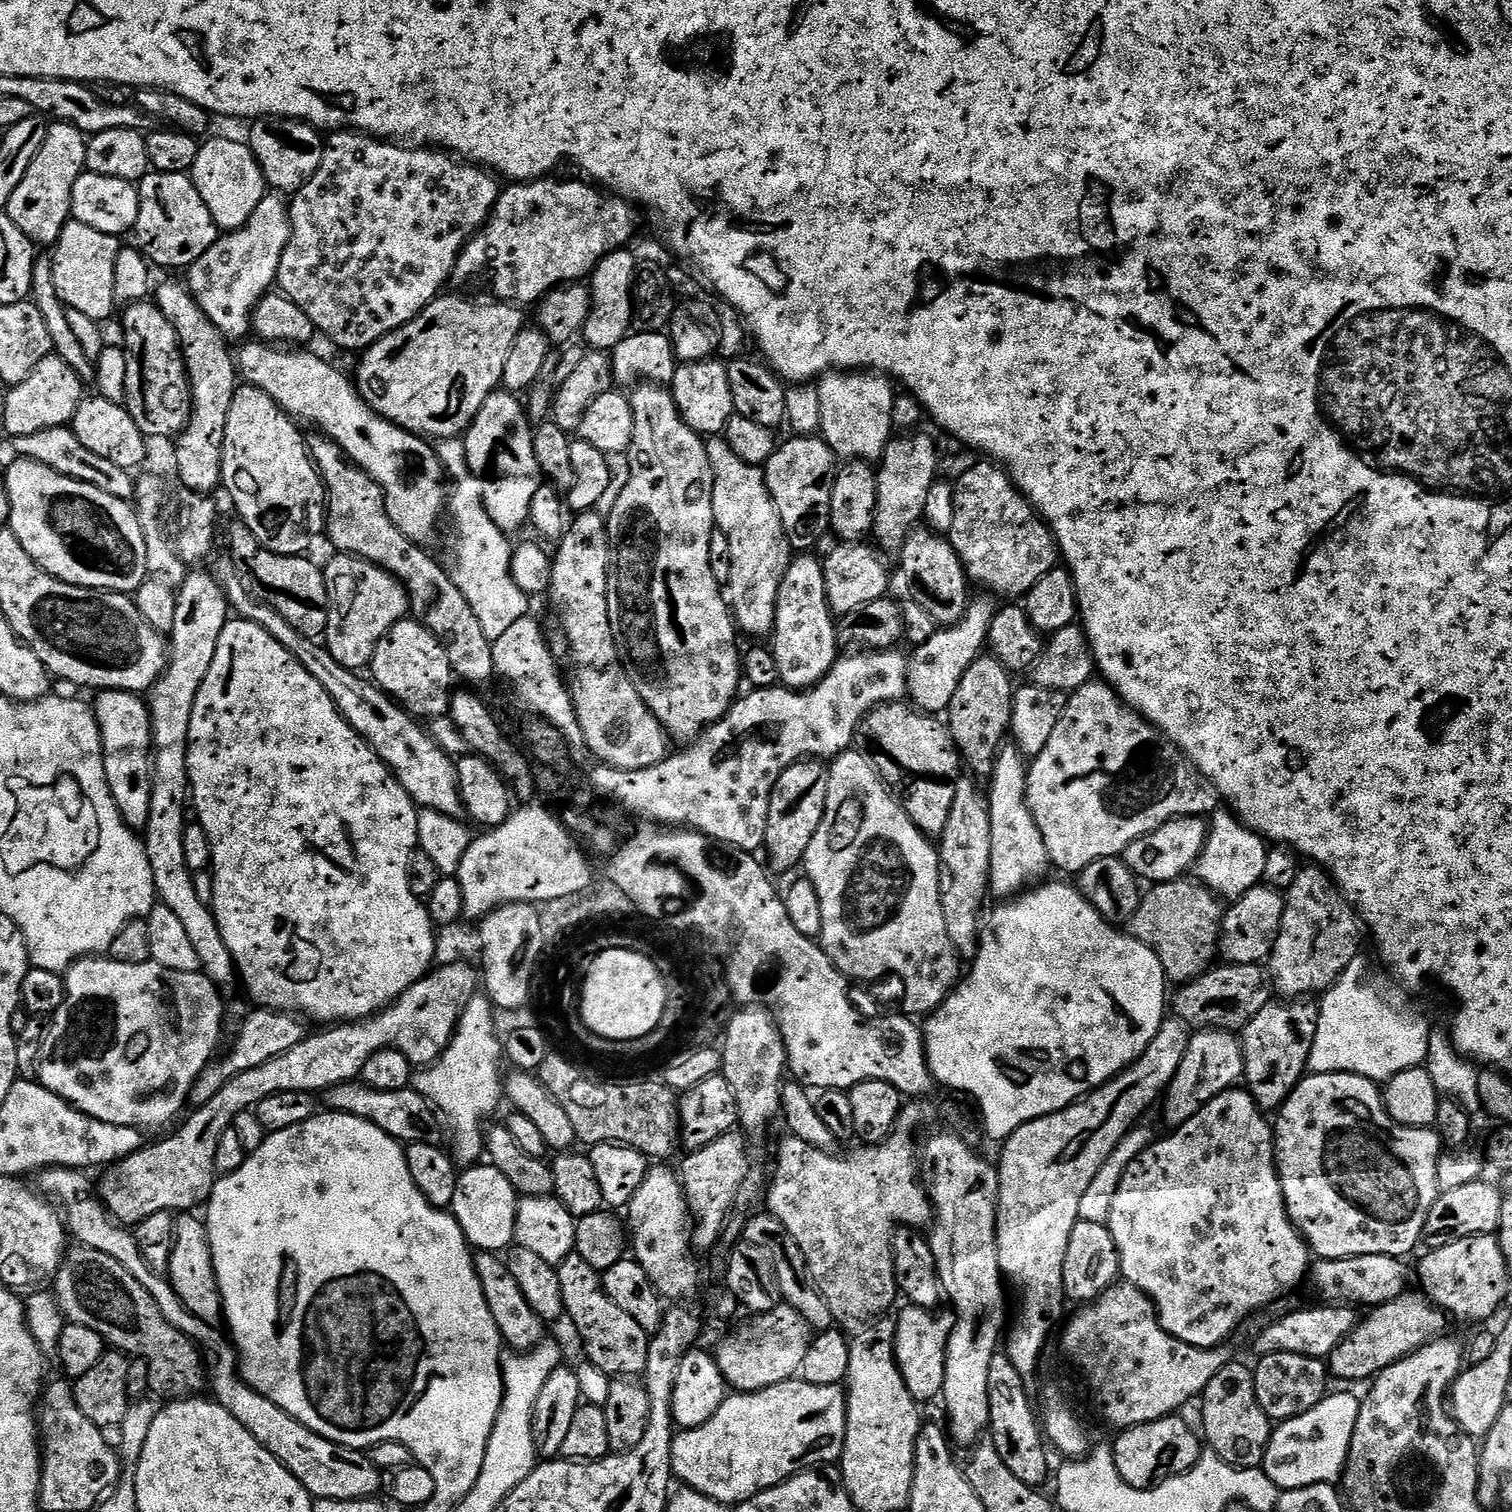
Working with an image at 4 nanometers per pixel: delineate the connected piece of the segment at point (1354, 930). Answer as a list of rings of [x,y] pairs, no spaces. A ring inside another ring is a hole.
[[[1308,866],[1312,868],[1301,867],[1296,873],[1294,882],[1286,889],[1286,899],[1284,902],[1284,913],[1282,914],[1282,926],[1278,930],[1278,938],[1274,942],[1274,950],[1271,956],[1268,957],[1266,961],[1266,972],[1270,977],[1270,984],[1277,993],[1280,992],[1281,997],[1284,998],[1308,998],[1313,994],[1311,992],[1316,992],[1315,994],[1323,994],[1328,991],[1329,988],[1335,984],[1336,980],[1340,975],[1346,970],[1346,966],[1350,966],[1350,962],[1354,962],[1354,958],[1361,955],[1362,949],[1360,949],[1360,932],[1362,933],[1362,921],[1356,909],[1353,908],[1352,904],[1349,902],[1348,897],[1340,891],[1340,888],[1332,881],[1332,877],[1324,871],[1323,868],[1319,866]]]

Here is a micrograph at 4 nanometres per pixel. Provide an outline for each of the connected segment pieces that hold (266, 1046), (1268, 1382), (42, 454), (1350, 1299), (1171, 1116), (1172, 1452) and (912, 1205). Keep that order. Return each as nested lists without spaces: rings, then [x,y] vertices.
[[[261,1007],[252,1011],[256,1012],[250,1013],[248,1021],[241,1026],[232,1049],[221,1060],[213,1059],[207,1068],[201,1070],[200,1077],[192,1084],[190,1100],[193,1105],[199,1106],[210,1102],[210,1098],[214,1098],[214,1094],[218,1094],[218,1090],[222,1090],[226,1082],[238,1078],[238,1074],[246,1074],[246,1070],[254,1070],[257,1066],[262,1066],[262,1062],[270,1062],[270,1058],[278,1058],[286,1054],[286,1050],[298,1046],[298,1042],[302,1042],[305,1036],[309,1035],[310,1028],[307,1028],[309,1025],[299,1015],[275,1012],[272,1008]]]
[[[1266,1354],[1254,1364],[1254,1390],[1258,1394],[1258,1406],[1266,1410],[1268,1419],[1273,1422],[1298,1418],[1324,1399],[1329,1391],[1330,1373],[1324,1360],[1315,1360],[1302,1354]]]
[[[71,427],[51,428],[50,430],[38,430],[38,434],[26,434],[15,437],[17,457],[42,462],[42,466],[50,466],[63,476],[69,476],[72,480],[81,480],[87,484],[98,486],[98,490],[106,490],[106,494],[114,494],[114,498],[122,498],[131,501],[136,494],[136,480],[133,473],[122,466],[114,466],[106,458],[94,454],[78,442],[78,438],[72,432]]]
[[[1362,1254],[1361,1256],[1351,1256],[1350,1258],[1338,1258],[1337,1260],[1317,1259],[1310,1268],[1310,1284],[1316,1287],[1316,1292],[1321,1296],[1321,1301],[1332,1306],[1361,1306],[1365,1304],[1365,1309],[1371,1310],[1379,1304],[1394,1302],[1409,1287],[1408,1268],[1405,1261],[1398,1256],[1387,1256],[1386,1254]]]
[[[1220,1028],[1197,1031],[1189,1039],[1186,1058],[1182,1058],[1182,1066],[1178,1066],[1178,1074],[1168,1084],[1167,1093],[1162,1100],[1164,1120],[1169,1124],[1169,1129],[1175,1130],[1194,1118],[1194,1114],[1198,1114],[1214,1098],[1218,1098],[1218,1094],[1235,1089],[1241,1083],[1243,1074],[1244,1051],[1237,1033],[1224,1032]]]
[[[1180,1414],[1163,1416],[1161,1420],[1127,1428],[1115,1437],[1116,1444],[1111,1445],[1111,1450],[1114,1462],[1118,1466],[1118,1474],[1126,1483],[1135,1488],[1155,1488],[1171,1476],[1180,1476],[1183,1472],[1188,1472],[1200,1461],[1201,1437],[1197,1429],[1195,1432],[1182,1417]]]
[[[788,1134],[785,1140],[781,1142],[780,1149],[776,1152],[776,1169],[772,1172],[772,1185],[768,1188],[768,1208],[767,1211],[774,1218],[778,1218],[778,1222],[782,1222],[782,1226],[786,1226],[786,1230],[794,1238],[794,1242],[800,1244],[802,1254],[806,1258],[806,1266],[808,1267],[808,1275],[812,1277],[812,1281],[816,1283],[816,1289],[822,1294],[822,1298],[826,1298],[826,1306],[830,1306],[833,1321],[844,1324],[856,1324],[855,1326],[864,1326],[869,1322],[875,1321],[877,1318],[883,1317],[884,1312],[892,1303],[895,1302],[896,1296],[898,1300],[898,1289],[896,1287],[896,1275],[894,1274],[894,1262],[892,1261],[892,1237],[894,1235],[893,1225],[907,1226],[913,1230],[920,1230],[931,1225],[934,1219],[934,1209],[929,1193],[924,1192],[912,1180],[903,1180],[902,1177],[896,1176],[896,1172],[892,1169],[892,1164],[888,1161],[888,1156],[876,1146],[860,1146],[857,1152],[848,1152],[845,1156],[835,1156],[837,1153],[832,1150],[816,1148],[810,1142],[802,1142],[802,1138]]]

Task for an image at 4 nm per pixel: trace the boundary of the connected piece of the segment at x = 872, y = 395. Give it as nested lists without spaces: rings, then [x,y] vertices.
[[[833,370],[818,380],[820,399],[819,435],[844,462],[876,462],[893,439],[892,411],[897,393],[889,377],[864,370]]]

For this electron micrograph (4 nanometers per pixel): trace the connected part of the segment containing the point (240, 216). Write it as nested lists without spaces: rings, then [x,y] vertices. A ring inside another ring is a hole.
[[[243,139],[207,140],[201,143],[190,175],[216,227],[225,233],[236,232],[258,210],[258,202],[266,195],[264,175]]]

